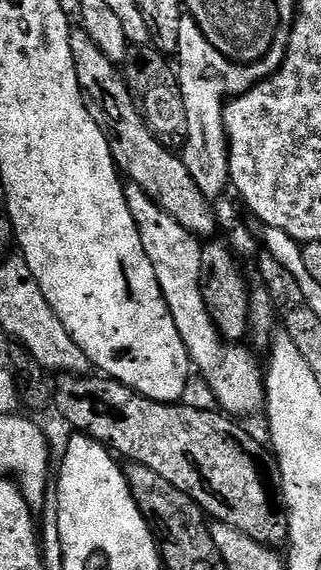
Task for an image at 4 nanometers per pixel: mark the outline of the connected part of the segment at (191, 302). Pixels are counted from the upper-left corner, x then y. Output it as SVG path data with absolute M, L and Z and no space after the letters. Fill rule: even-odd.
M128 185L127 203L129 212L133 212L133 220L137 224L137 232L141 236L141 244L145 248L145 256L153 264L153 272L157 272L157 284L161 284L161 292L165 296L165 304L173 316L173 324L177 324L177 332L181 332L181 340L191 358L192 367L203 373L211 394L216 398L218 409L231 416L239 414L255 414L265 406L265 374L259 370L259 362L246 350L243 344L228 344L219 333L211 313L207 310L205 300L201 296L201 260L204 243L196 235L190 234L184 226L177 224L173 216L169 216L139 186Z

